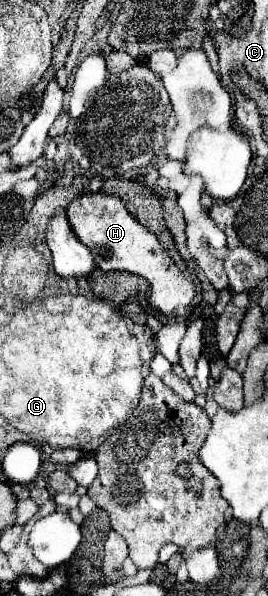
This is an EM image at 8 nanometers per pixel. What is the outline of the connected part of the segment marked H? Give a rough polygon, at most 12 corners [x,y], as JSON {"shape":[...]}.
{"shape":[[117,195],[67,207],[101,271],[151,285],[151,305],[177,313],[195,297],[185,257],[171,257]]}

